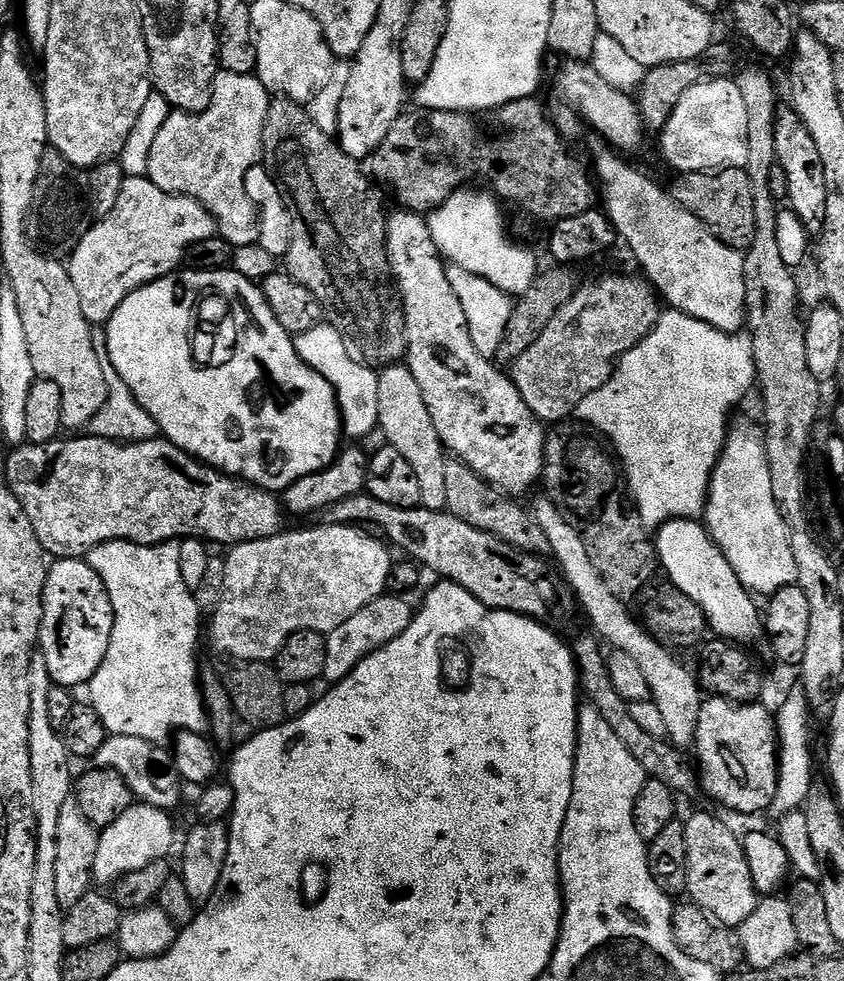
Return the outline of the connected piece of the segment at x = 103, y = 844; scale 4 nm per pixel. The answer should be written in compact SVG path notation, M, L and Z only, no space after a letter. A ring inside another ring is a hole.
M133 803L132 807L106 829L100 832L98 842L98 858L94 858L92 879L97 885L115 885L117 880L134 870L142 870L142 866L150 866L150 862L163 860L169 854L172 843L176 840L176 828L167 811L155 808L152 804Z

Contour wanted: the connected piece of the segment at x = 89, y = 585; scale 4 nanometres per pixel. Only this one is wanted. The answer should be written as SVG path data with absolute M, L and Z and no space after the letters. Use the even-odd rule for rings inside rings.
M57 559L49 567L46 578L44 617L38 645L53 685L75 690L79 684L91 682L106 658L113 630L112 603L102 578L98 578L87 559Z

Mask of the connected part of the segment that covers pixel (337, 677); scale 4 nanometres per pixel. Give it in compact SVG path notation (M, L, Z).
M385 594L374 598L374 602L362 606L362 610L358 610L358 614L346 618L346 622L342 622L342 626L327 633L326 666L324 667L323 679L328 680L329 685L339 684L366 657L377 652L382 646L394 642L394 638L398 638L398 634L402 634L406 630L406 626L410 626L413 615L414 609L406 606L400 594Z

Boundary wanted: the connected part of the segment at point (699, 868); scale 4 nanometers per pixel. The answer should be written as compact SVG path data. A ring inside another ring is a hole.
M696 812L687 817L684 829L688 855L687 895L691 903L697 904L717 924L739 929L740 924L754 914L758 903L758 893L741 837L736 837L718 817L708 812Z

